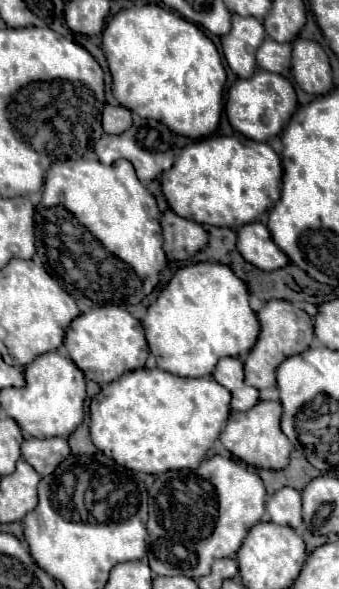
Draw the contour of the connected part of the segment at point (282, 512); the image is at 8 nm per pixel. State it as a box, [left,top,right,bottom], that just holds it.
[267,488,303,528]

